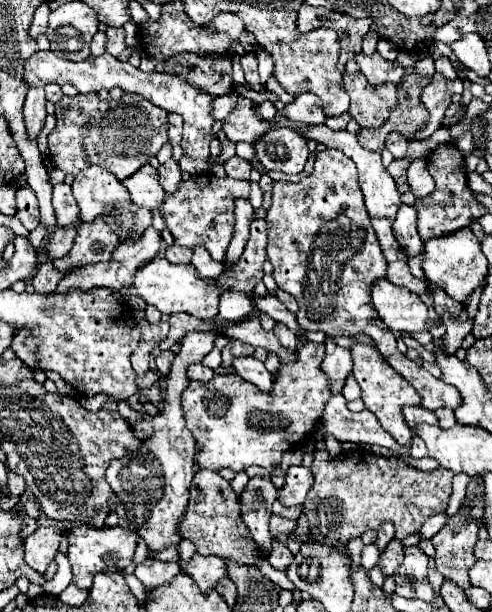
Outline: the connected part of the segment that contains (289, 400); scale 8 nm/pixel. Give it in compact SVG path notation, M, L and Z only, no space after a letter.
M306 342L306 346L298 350L298 360L282 364L274 374L276 382L268 394L256 390L256 386L244 382L238 374L216 374L212 382L190 382L182 394L182 412L198 444L196 466L216 472L220 468L242 472L250 466L262 466L266 470L278 468L286 450L298 448L312 438L324 402L334 396L332 390L328 390L328 376L320 368L322 358L324 344Z

